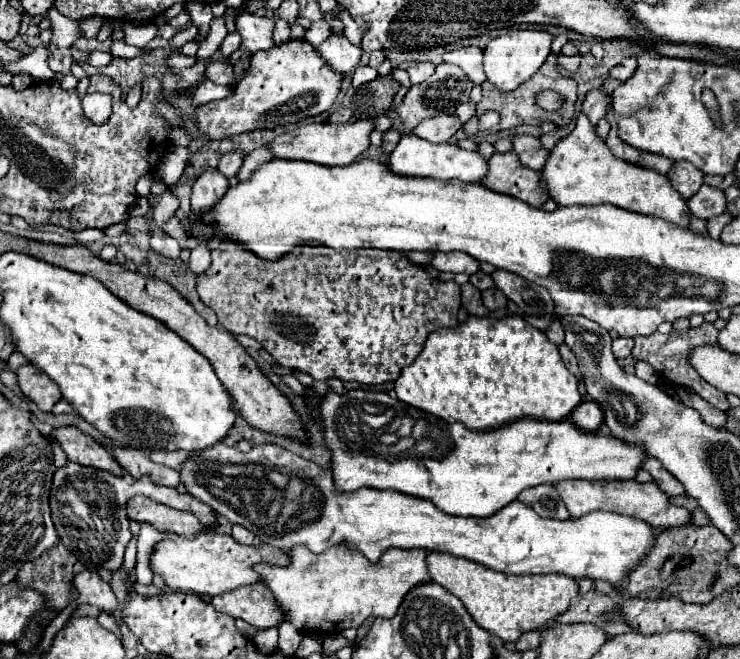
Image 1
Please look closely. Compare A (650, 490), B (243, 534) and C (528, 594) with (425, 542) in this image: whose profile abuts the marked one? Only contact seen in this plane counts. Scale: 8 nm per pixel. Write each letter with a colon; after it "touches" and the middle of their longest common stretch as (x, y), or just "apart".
A: touches (619, 514)
B: touches (249, 530)
C: touches (503, 572)

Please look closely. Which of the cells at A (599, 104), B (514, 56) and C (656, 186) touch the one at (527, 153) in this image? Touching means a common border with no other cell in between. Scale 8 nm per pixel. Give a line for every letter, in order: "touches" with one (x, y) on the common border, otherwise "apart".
A: apart
B: apart
C: touches (546, 161)

